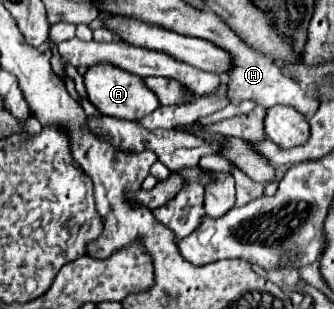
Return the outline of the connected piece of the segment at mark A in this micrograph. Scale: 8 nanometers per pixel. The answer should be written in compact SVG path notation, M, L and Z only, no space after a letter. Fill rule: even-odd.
M98 62L90 66L88 72L84 74L84 82L86 82L88 100L96 106L100 114L106 114L106 116L124 118L124 120L140 120L160 106L156 94L144 84L140 76L124 72L118 66L112 66L110 62Z

